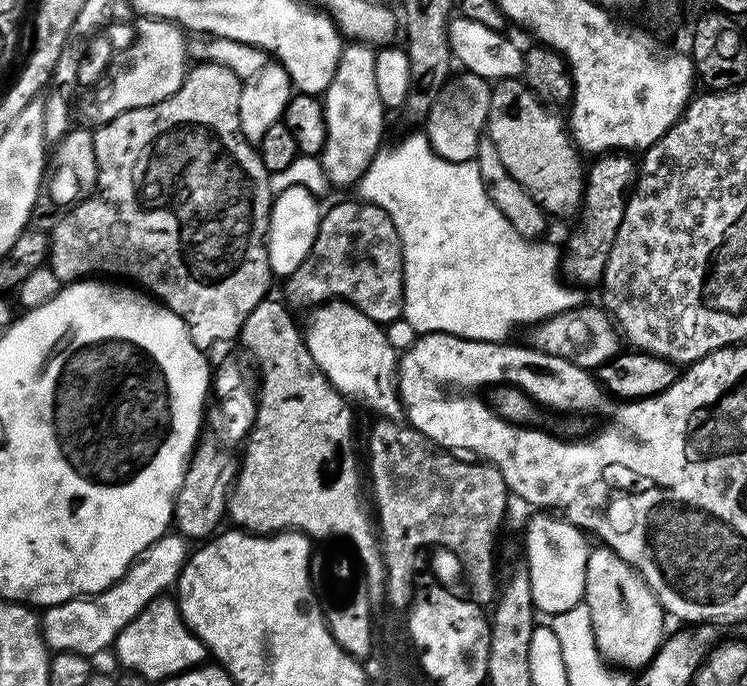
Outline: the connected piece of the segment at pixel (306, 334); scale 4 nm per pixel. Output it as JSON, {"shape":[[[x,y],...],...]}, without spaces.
{"shape":[[[329,300],[311,309],[309,316],[312,317],[308,320],[308,329],[306,326],[302,335],[318,370],[349,401],[369,404],[385,417],[395,417],[395,412],[399,413],[402,408],[394,387],[398,352],[390,346],[383,327],[346,300]]]}

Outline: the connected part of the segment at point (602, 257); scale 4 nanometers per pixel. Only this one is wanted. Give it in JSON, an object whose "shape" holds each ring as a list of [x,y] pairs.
{"shape":[[[623,151],[605,152],[597,155],[596,160],[586,172],[584,198],[578,213],[580,225],[572,232],[572,237],[564,244],[563,275],[572,279],[576,286],[584,284],[599,285],[604,279],[606,262],[610,258],[610,250],[614,246],[614,238],[618,234],[618,226],[622,226],[622,214],[628,201],[628,193],[636,183],[638,171],[637,161]]]}

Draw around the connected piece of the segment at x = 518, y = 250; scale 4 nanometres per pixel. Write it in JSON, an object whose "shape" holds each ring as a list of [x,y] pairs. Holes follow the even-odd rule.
{"shape":[[[423,131],[414,132],[404,140],[401,148],[381,147],[370,166],[364,172],[364,177],[360,179],[358,185],[360,191],[359,199],[370,204],[379,204],[380,209],[390,217],[400,235],[400,245],[404,251],[404,315],[403,319],[410,322],[410,326],[416,328],[417,333],[445,331],[446,334],[460,335],[464,339],[507,341],[508,336],[519,324],[533,325],[535,322],[547,320],[550,316],[555,316],[558,312],[577,307],[581,303],[581,289],[576,286],[569,287],[569,292],[560,285],[561,277],[555,276],[552,272],[544,272],[540,264],[532,264],[536,260],[536,252],[531,248],[527,239],[516,235],[514,226],[506,222],[502,210],[494,206],[494,202],[486,194],[486,186],[482,186],[482,174],[478,174],[478,166],[473,161],[450,162],[443,160],[441,156],[430,146],[427,135]],[[392,163],[400,164],[400,172]]]}

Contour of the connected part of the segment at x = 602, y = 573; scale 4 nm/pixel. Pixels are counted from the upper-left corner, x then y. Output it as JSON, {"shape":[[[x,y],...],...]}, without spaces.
{"shape":[[[596,546],[588,553],[582,603],[590,610],[596,645],[609,665],[643,669],[666,639],[666,613],[658,598],[639,572],[608,548]]]}

